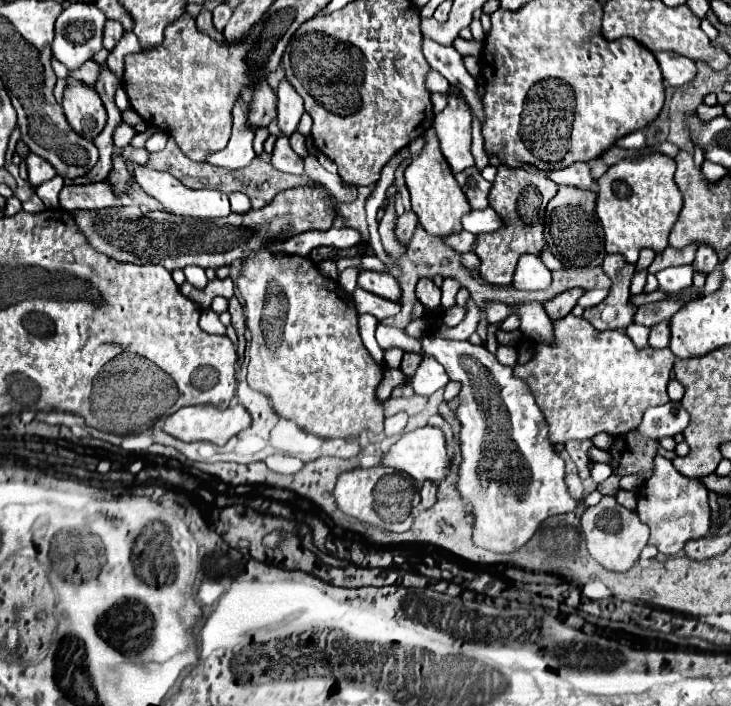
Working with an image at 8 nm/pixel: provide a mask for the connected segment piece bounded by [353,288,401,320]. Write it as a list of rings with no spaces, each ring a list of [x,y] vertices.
[[[355,288],[353,292],[353,300],[357,304],[357,312],[359,314],[373,314],[377,320],[395,316],[401,310],[401,302],[387,302],[385,298],[379,298],[377,294],[365,292],[363,288]]]

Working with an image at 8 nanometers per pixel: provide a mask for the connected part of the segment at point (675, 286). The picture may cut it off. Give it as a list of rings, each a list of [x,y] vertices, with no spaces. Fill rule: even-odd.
[[[669,266],[669,268],[659,270],[655,274],[659,280],[659,290],[669,294],[669,292],[677,292],[691,286],[693,272],[695,272],[693,266]]]

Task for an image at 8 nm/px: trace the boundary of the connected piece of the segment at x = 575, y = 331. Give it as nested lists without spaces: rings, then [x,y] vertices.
[[[573,314],[553,320],[553,342],[529,342],[533,348],[533,358],[527,364],[517,364],[515,376],[527,382],[537,406],[543,410],[551,444],[567,440],[591,440],[599,432],[613,436],[627,434],[627,430],[633,430],[641,422],[641,416],[649,406],[659,406],[669,400],[667,382],[675,362],[675,356],[669,348],[653,350],[645,346],[643,350],[635,350],[631,338],[625,332],[597,332],[585,318],[577,318]]]

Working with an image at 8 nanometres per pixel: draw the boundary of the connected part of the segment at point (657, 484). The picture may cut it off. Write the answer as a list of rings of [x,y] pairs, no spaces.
[[[655,456],[655,474],[643,484],[645,492],[637,494],[637,514],[641,522],[651,528],[649,544],[657,546],[657,550],[665,556],[673,556],[683,550],[685,542],[697,540],[709,534],[711,508],[709,508],[709,492],[705,494],[705,486],[699,480],[691,480],[675,470],[675,466],[663,458]]]

